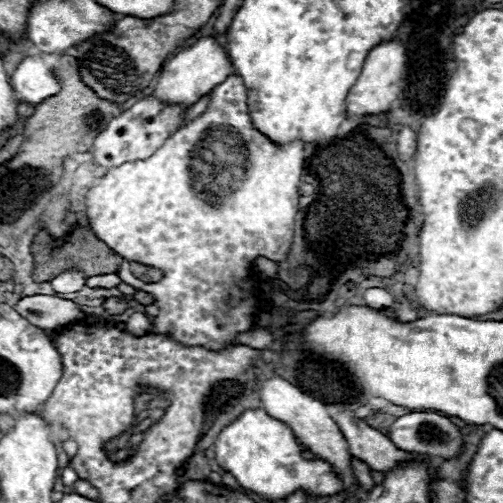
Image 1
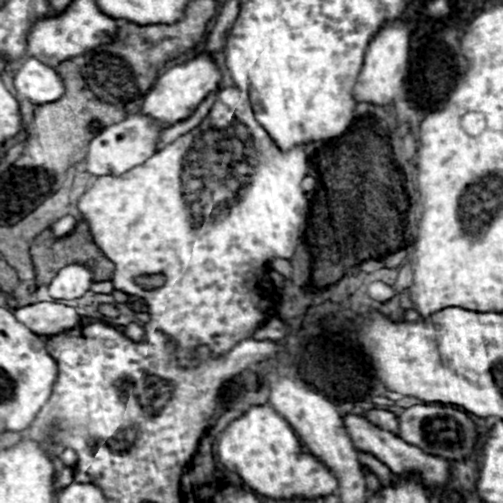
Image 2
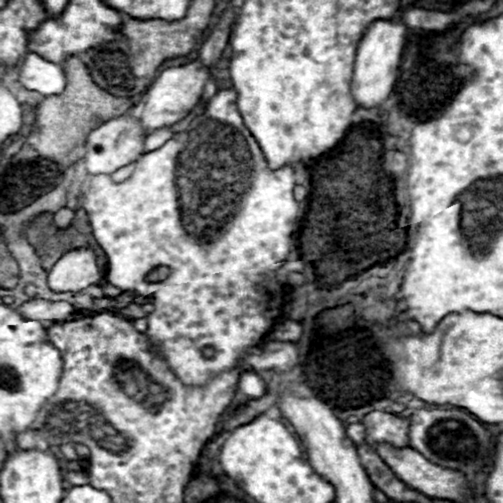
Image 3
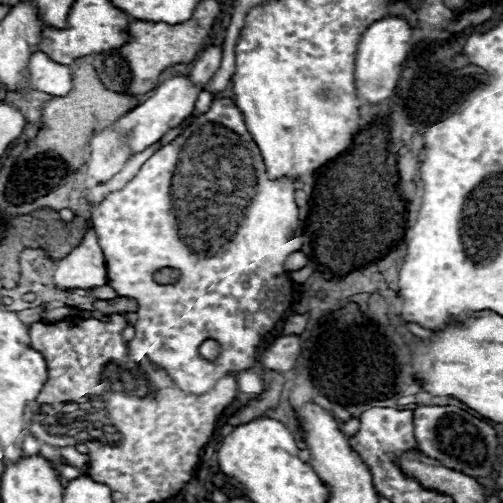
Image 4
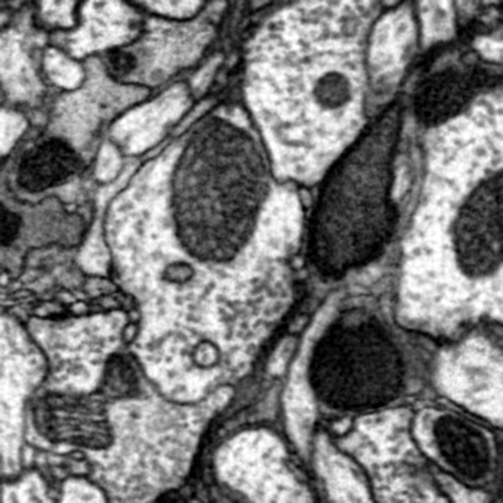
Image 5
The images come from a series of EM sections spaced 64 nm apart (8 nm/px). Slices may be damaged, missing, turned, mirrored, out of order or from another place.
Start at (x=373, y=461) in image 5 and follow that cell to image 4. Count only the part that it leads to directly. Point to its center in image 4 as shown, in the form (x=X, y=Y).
(x=384, y=433)

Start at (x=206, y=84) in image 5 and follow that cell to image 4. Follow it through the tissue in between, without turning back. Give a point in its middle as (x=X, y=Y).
(x=209, y=64)

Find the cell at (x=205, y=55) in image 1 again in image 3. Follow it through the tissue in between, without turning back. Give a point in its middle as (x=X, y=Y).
(x=167, y=100)

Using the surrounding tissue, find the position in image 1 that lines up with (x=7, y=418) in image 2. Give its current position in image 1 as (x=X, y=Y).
(x=10, y=411)

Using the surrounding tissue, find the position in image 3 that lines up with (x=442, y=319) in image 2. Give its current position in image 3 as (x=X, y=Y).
(x=445, y=325)

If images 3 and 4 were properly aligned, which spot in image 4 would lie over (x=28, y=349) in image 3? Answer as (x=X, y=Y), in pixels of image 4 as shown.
(x=17, y=354)

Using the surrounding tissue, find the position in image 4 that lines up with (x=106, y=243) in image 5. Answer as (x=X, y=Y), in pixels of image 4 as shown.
(x=101, y=247)

